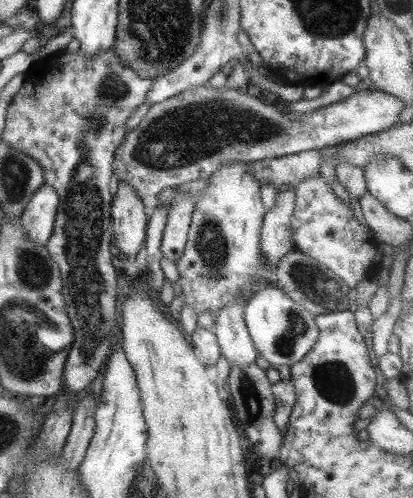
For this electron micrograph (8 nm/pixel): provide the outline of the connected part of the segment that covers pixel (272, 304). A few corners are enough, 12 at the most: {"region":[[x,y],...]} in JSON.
{"region":[[276,285],[249,297],[243,321],[272,368],[303,359],[314,316]]}

